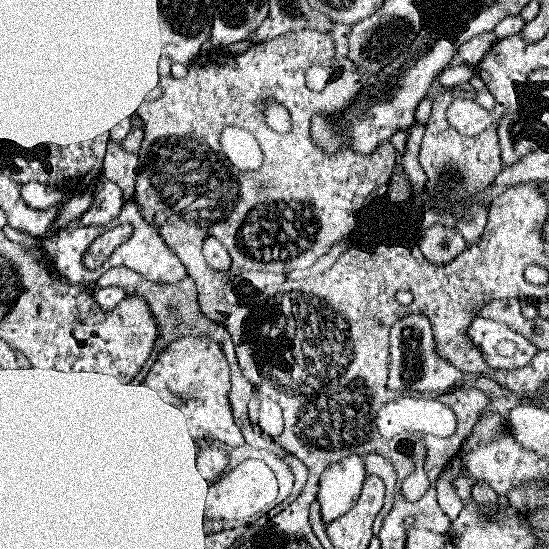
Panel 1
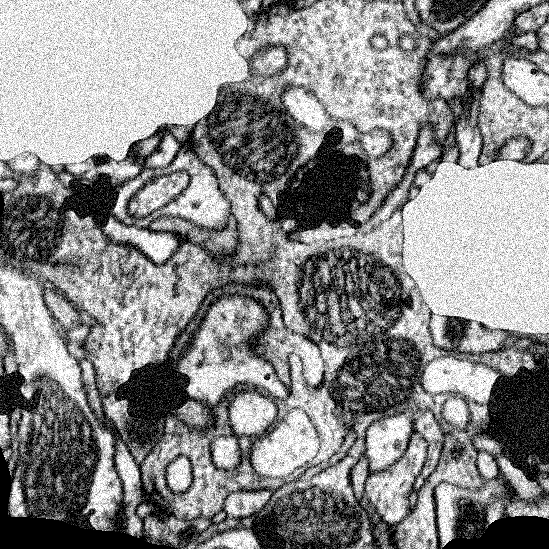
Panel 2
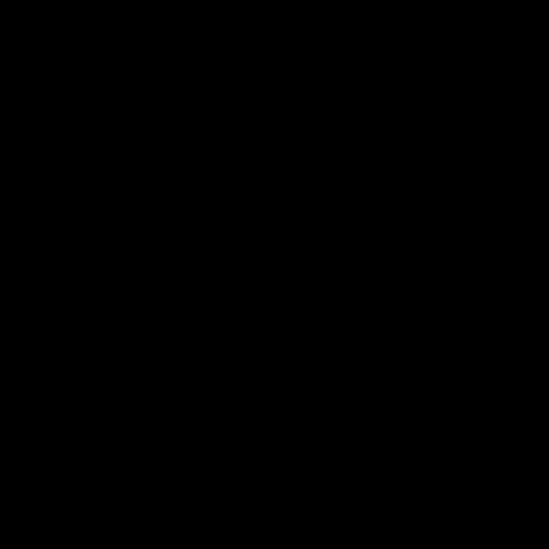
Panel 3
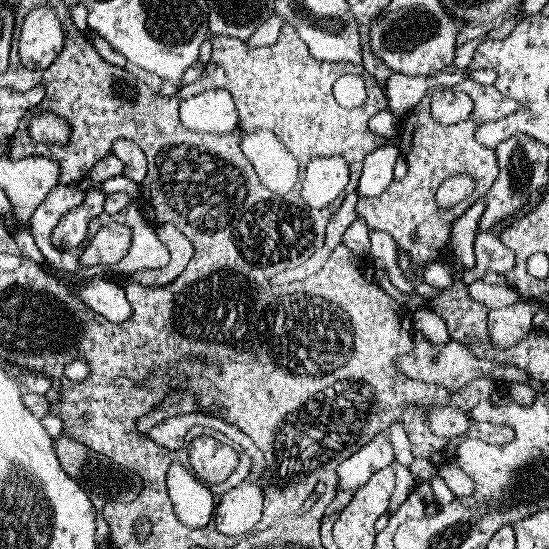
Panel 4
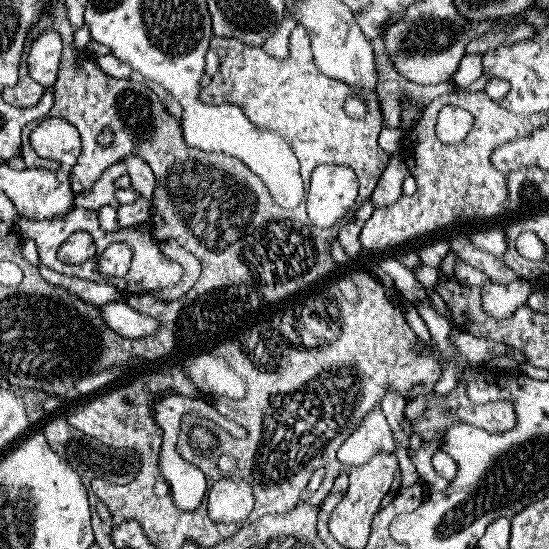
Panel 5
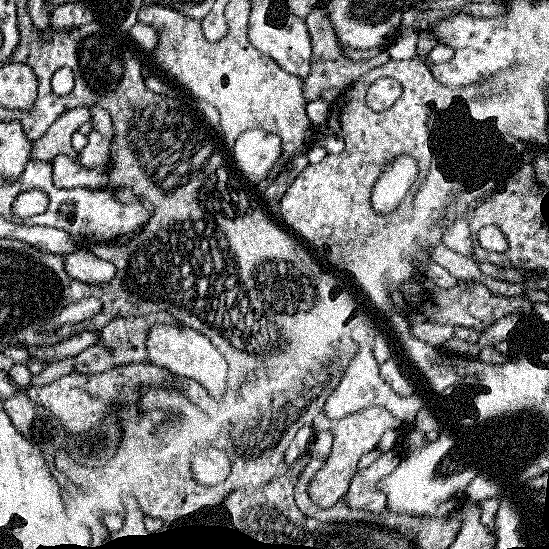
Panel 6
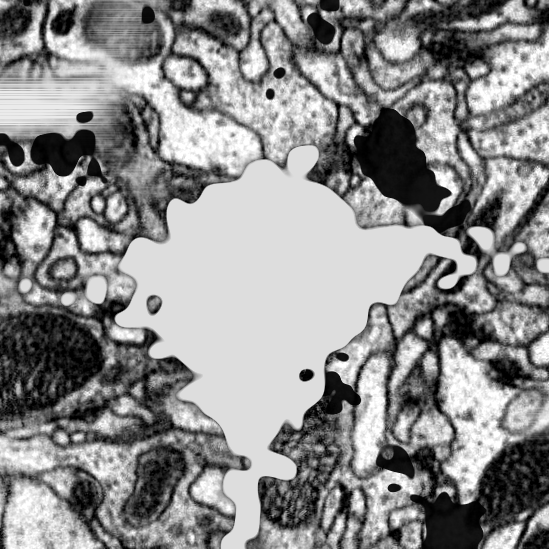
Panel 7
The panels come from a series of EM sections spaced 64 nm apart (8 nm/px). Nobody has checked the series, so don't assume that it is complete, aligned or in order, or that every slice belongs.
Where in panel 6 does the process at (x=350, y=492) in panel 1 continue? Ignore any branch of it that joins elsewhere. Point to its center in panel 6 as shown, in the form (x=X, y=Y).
(x=361, y=386)

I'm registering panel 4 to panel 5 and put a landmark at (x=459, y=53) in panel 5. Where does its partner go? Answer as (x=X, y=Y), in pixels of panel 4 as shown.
(x=454, y=42)

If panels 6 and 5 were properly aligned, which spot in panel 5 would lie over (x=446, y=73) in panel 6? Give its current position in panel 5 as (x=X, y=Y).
(x=510, y=107)

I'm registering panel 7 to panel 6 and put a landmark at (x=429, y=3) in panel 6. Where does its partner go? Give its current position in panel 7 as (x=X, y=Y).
(x=453, y=23)

